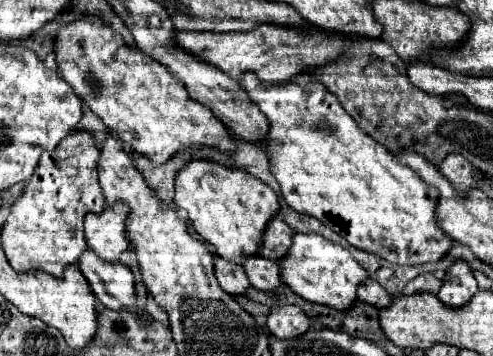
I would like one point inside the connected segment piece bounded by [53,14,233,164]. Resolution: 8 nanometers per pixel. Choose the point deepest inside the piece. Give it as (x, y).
(149, 109)

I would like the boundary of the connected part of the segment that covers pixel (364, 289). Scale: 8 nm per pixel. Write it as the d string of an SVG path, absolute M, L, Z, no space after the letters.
M367 280L367 282L359 284L359 288L357 288L357 298L359 298L361 302L367 302L367 304L375 306L375 308L385 308L385 306L391 304L391 296L389 296L387 290L385 290L379 282L375 282L375 280Z

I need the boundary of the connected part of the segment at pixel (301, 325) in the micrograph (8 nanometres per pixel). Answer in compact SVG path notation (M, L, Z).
M275 306L267 316L267 330L277 338L295 338L309 330L309 318L295 306Z

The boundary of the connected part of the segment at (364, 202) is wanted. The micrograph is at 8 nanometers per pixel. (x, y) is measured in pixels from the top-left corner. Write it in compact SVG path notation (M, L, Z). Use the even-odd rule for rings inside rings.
M243 72L237 82L271 122L271 132L267 132L267 140L263 140L263 144L271 174L279 182L289 208L315 216L341 234L351 246L373 252L393 264L415 266L435 262L451 250L451 238L435 224L437 188L427 186L411 168L399 164L387 148L371 140L371 136L367 136L345 112L339 100L335 100L335 96L331 96L331 92L327 92L327 88L323 88L317 80L311 80L307 88L301 84L269 86L255 78L255 72Z

